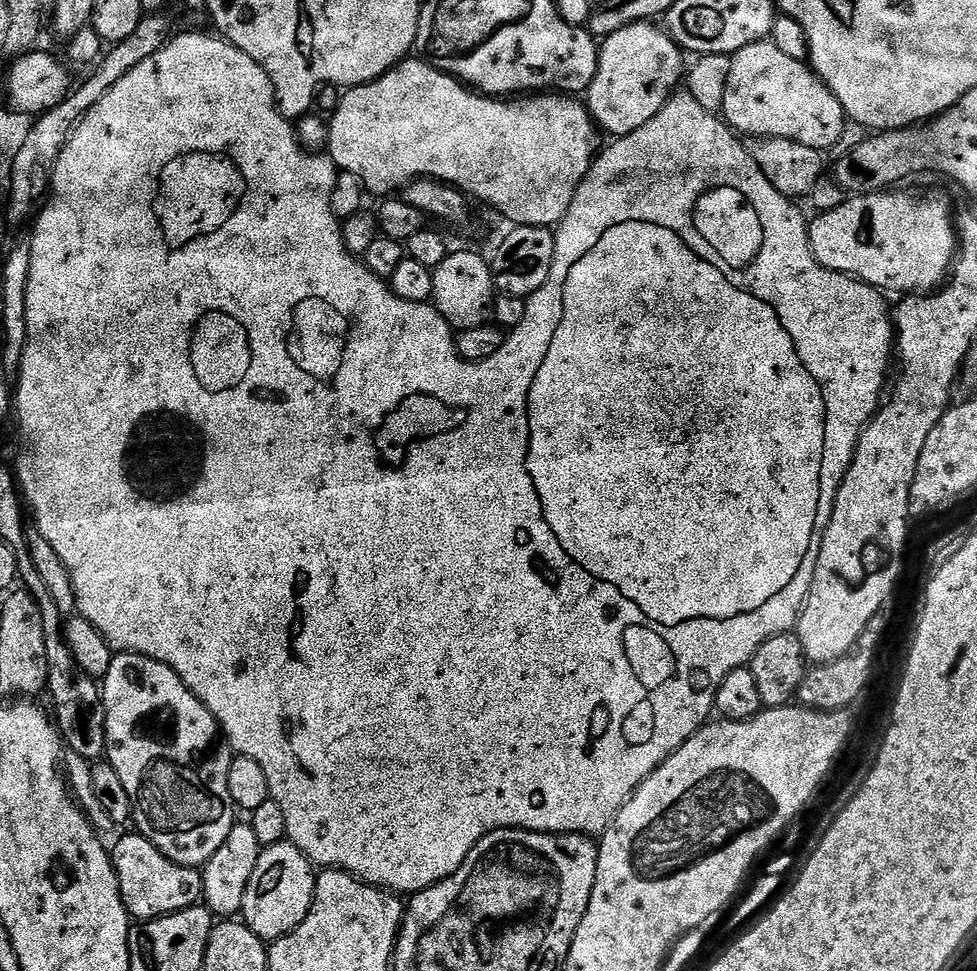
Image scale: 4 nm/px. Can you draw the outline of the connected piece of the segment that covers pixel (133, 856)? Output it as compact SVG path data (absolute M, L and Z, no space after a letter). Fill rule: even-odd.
M131 835L122 837L110 848L122 902L129 917L136 922L147 922L197 907L204 899L204 877L201 869L176 864L144 836Z

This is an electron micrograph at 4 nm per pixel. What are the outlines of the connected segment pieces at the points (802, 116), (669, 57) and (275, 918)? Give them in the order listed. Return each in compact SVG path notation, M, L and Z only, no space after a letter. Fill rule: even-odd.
M768 40L738 50L731 59L722 116L741 137L786 138L821 150L834 148L843 137L846 117L842 102L805 61L789 58Z
M656 22L626 26L603 37L599 49L598 70L586 93L588 112L596 121L597 129L608 131L609 137L628 136L638 130L638 126L646 126L646 122L650 122L650 118L666 106L673 92L681 87L686 56Z
M290 842L267 845L260 853L258 866L254 866L250 886L246 886L243 923L259 940L281 940L306 918L314 898L316 878L312 861L302 854L302 850L298 850L298 846Z

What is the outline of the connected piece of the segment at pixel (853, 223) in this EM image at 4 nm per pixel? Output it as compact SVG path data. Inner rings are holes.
M900 190L852 196L845 199L838 210L819 213L808 229L812 253L822 266L865 280L885 293L931 294L949 279L958 255L958 228L954 223L954 212L952 216L951 206L936 196L911 196L908 192L896 191Z

